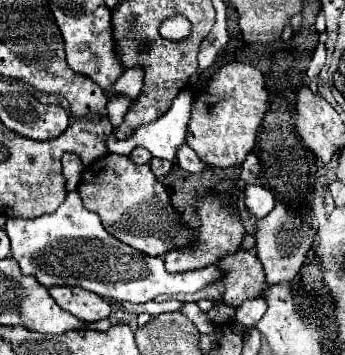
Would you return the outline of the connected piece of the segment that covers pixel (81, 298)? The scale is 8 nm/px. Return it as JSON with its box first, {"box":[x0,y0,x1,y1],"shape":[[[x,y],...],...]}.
{"box":[49,287,111,323],"shape":[[[49,287],[49,293],[61,309],[69,311],[85,323],[105,319],[111,313],[111,305],[103,297],[89,293],[81,287]]]}

